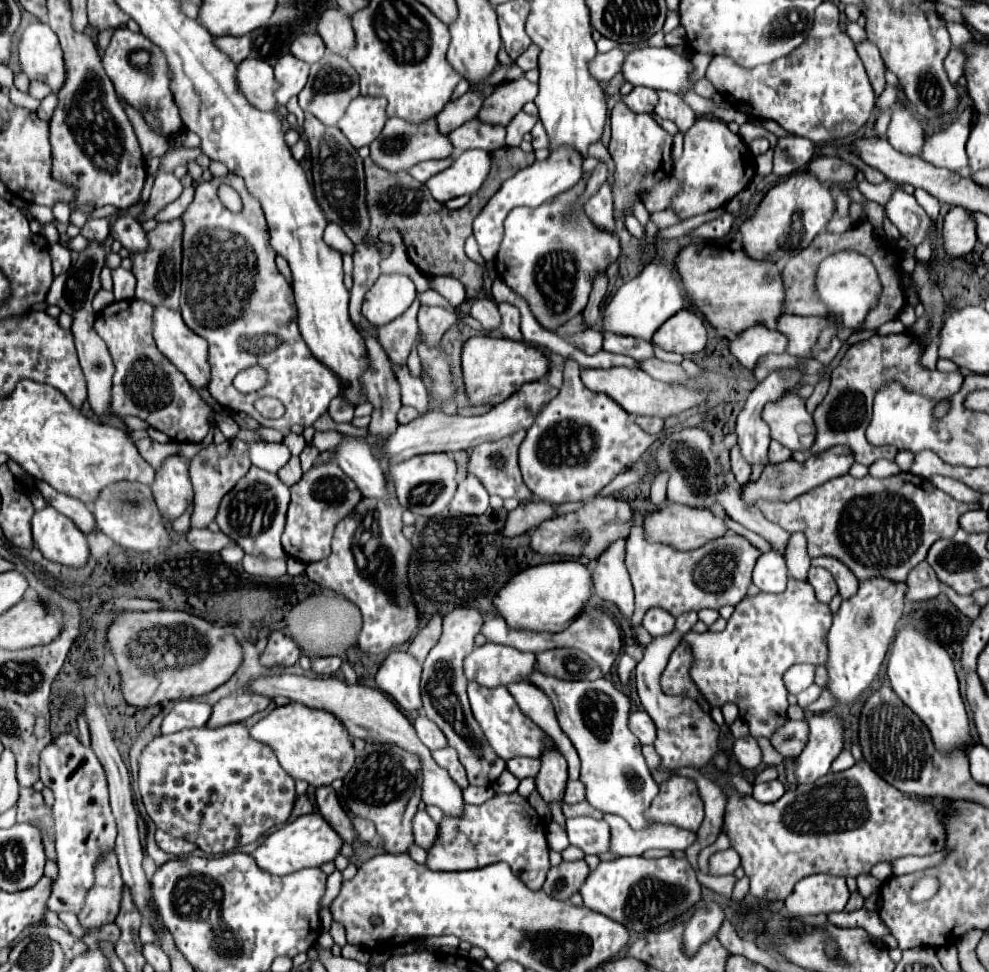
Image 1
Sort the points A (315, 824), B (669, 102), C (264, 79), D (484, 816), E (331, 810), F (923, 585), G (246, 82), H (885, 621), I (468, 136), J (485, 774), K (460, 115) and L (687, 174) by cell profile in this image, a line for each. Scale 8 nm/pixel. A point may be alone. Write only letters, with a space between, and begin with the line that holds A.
A
B
C G
D
E
F
H
I
J
K
L

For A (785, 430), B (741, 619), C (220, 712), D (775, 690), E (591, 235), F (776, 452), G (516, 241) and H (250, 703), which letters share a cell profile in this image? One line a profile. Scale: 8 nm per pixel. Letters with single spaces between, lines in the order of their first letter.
A
B D
C H
E G
F

